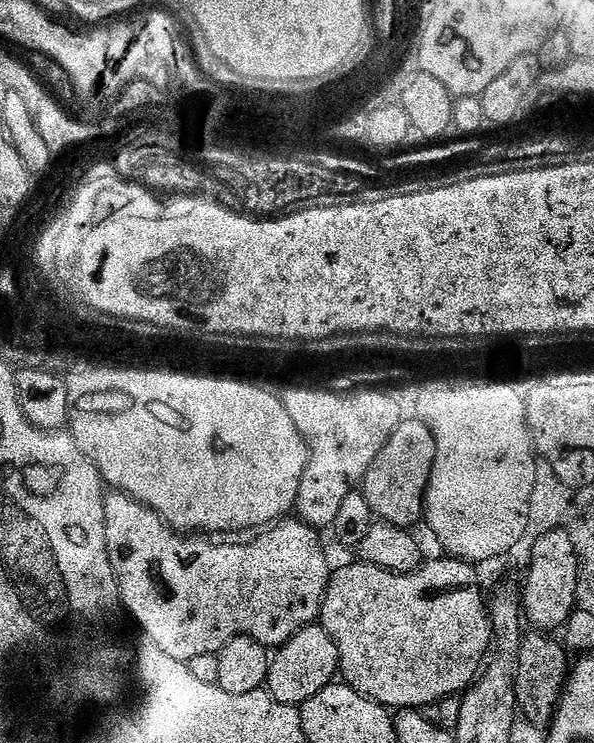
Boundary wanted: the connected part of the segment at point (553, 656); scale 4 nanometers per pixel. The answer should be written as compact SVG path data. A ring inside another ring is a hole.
M540 630L525 631L520 638L520 653L516 655L516 706L519 715L541 726L551 724L570 671L570 660L564 657L564 644L559 639L552 639L556 638Z

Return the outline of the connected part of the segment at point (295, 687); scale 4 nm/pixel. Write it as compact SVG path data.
M319 623L308 624L302 630L298 630L294 638L290 638L275 649L268 666L266 690L278 702L299 706L305 704L310 698L314 698L314 694L318 694L326 685L333 683L337 679L339 670L338 646L334 646L334 638L330 638L328 631L321 628Z

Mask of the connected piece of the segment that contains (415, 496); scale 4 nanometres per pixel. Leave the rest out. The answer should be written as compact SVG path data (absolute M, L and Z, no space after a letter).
M418 418L401 419L362 481L364 497L377 521L412 530L419 520L421 523L425 519L424 494L435 457L432 431Z

